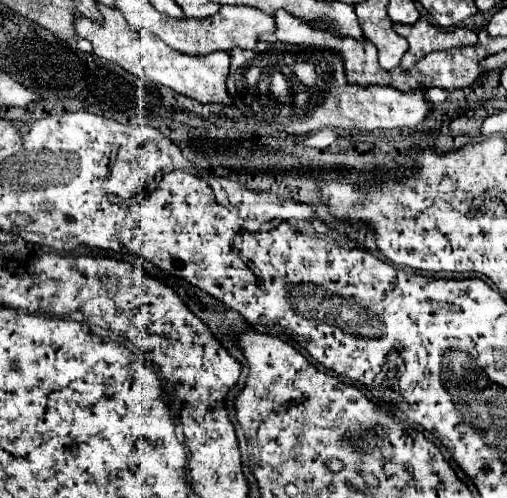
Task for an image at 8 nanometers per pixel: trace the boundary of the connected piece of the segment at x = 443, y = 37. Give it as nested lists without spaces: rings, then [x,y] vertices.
[[[420,18],[416,24],[410,24],[410,26],[394,24],[394,32],[404,36],[410,44],[408,52],[404,54],[404,58],[400,62],[400,66],[406,68],[406,70],[412,68],[420,58],[424,58],[430,52],[474,46],[478,42],[476,34],[468,28],[456,28],[456,30],[450,30],[450,32],[442,32],[424,18]]]

